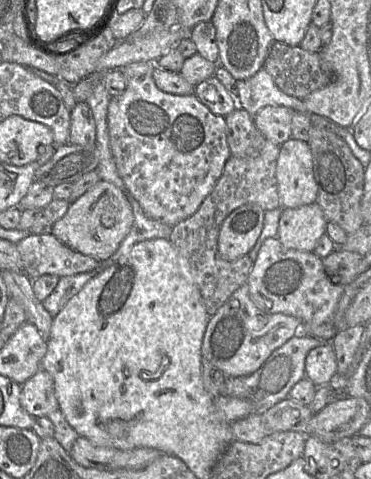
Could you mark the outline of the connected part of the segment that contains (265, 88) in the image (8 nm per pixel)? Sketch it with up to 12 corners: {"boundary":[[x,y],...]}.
{"boundary":[[264,67],[237,81],[238,105],[251,116],[265,106],[308,113]]}

